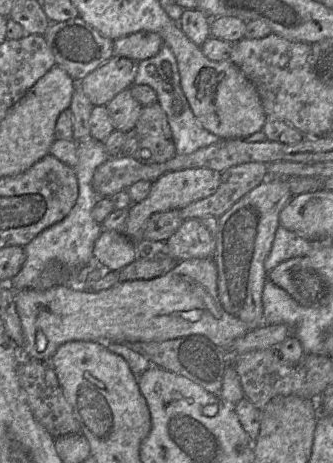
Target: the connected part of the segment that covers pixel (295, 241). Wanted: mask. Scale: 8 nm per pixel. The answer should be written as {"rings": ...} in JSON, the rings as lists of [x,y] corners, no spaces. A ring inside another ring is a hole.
{"rings":[[[279,226],[275,232],[272,247],[265,259],[264,268],[269,273],[283,261],[309,254],[316,245],[316,243],[305,240],[296,233]]]}

